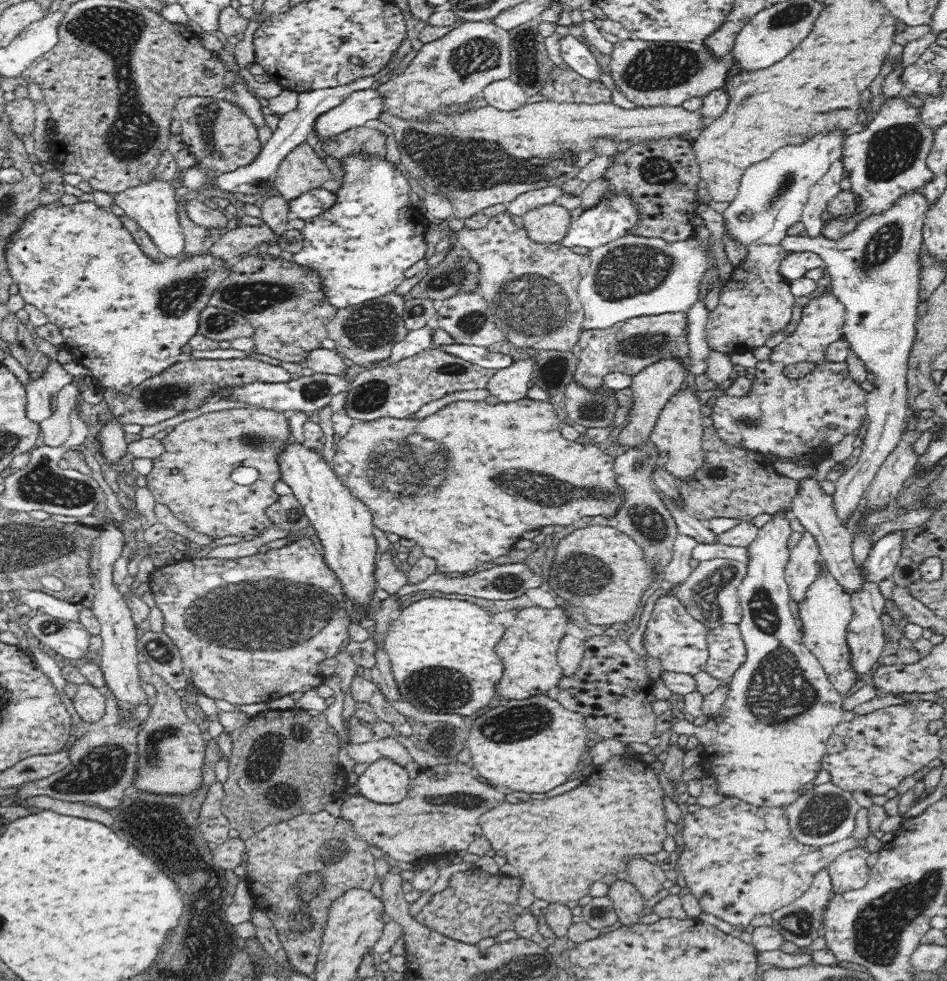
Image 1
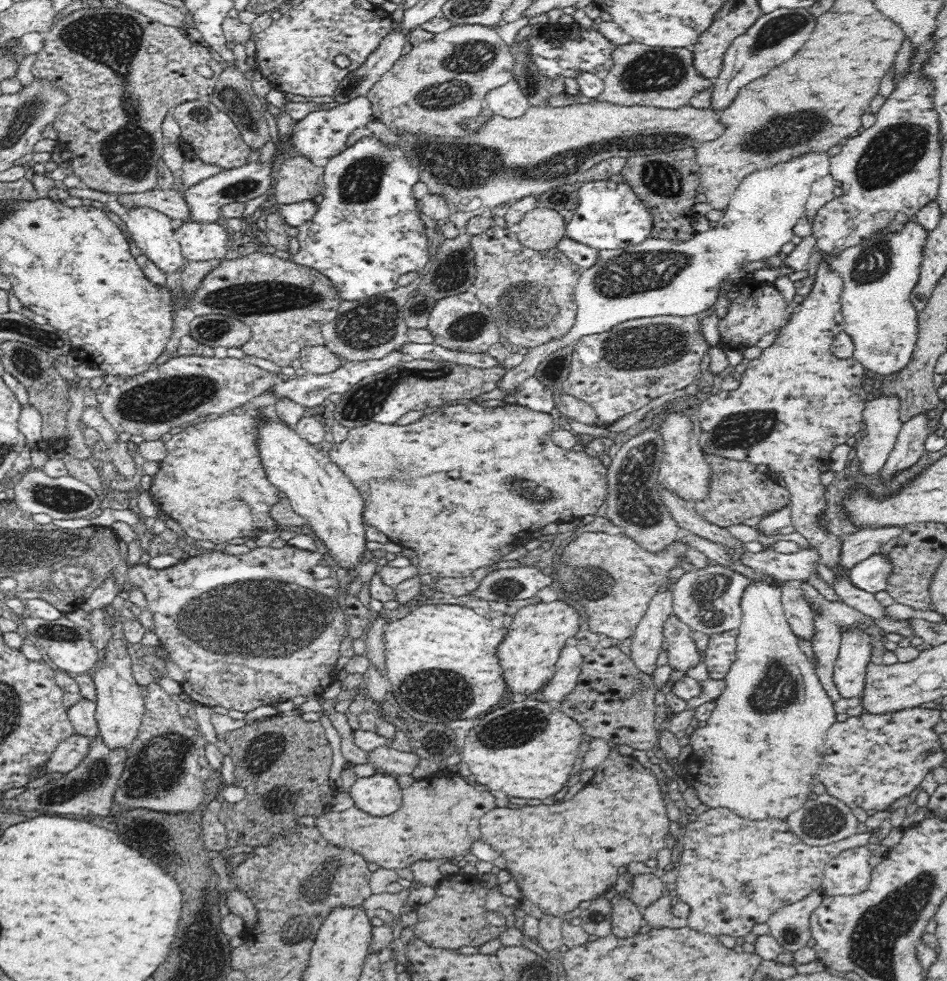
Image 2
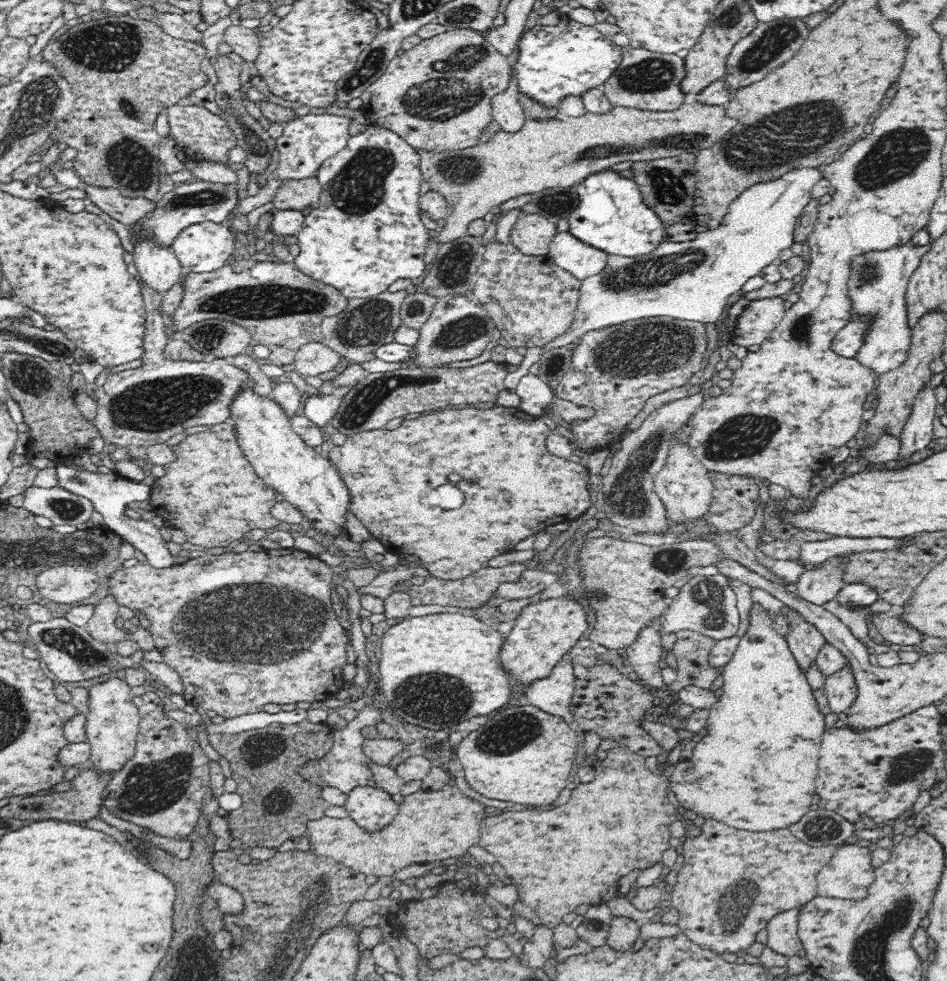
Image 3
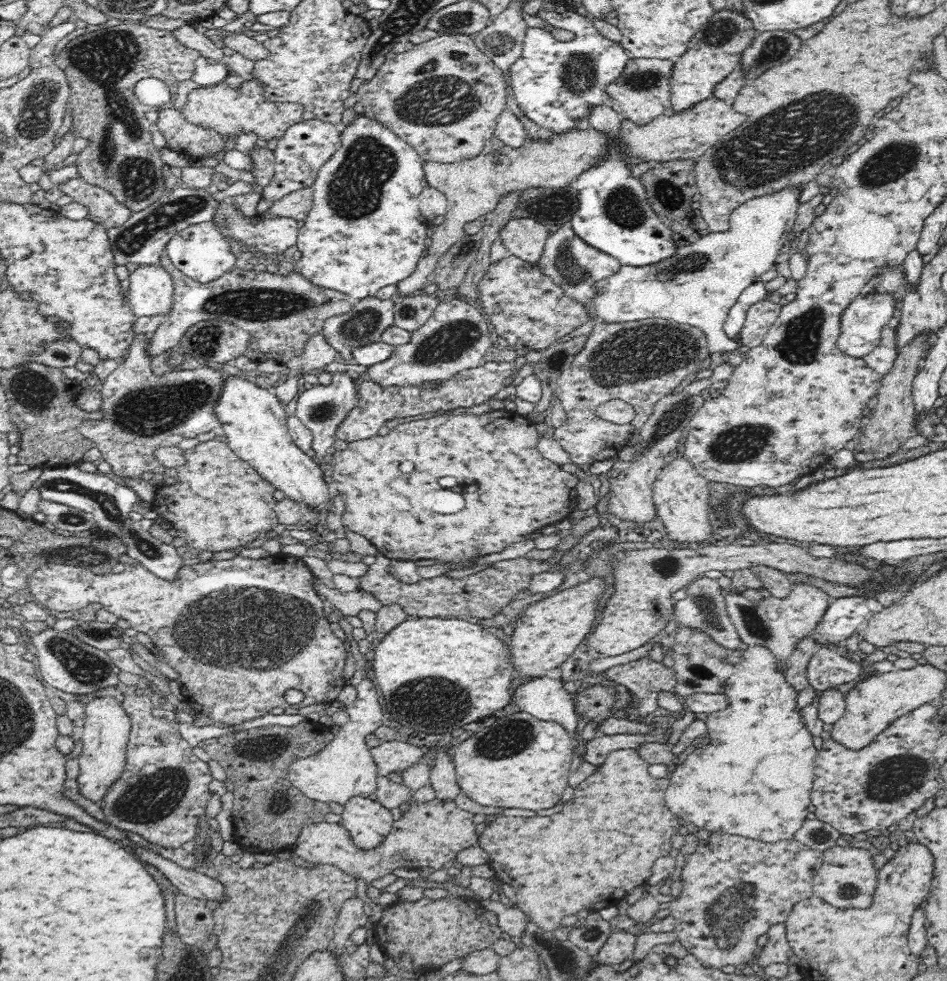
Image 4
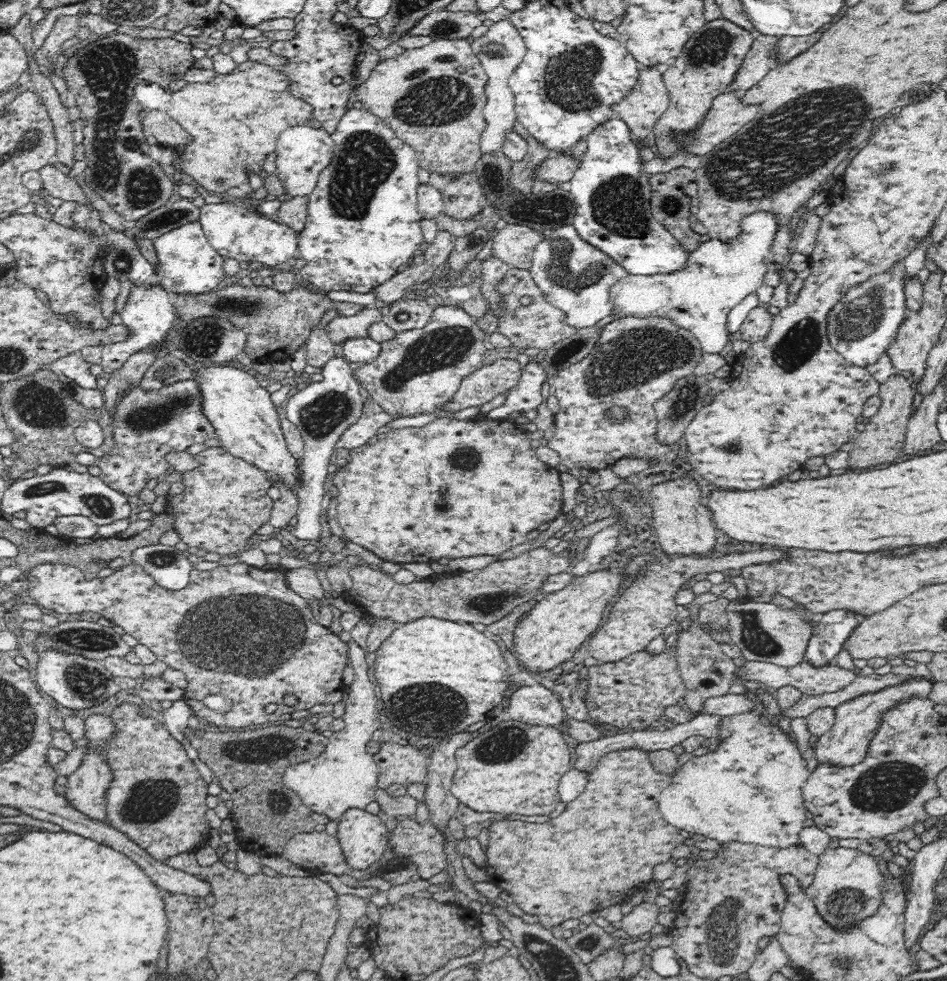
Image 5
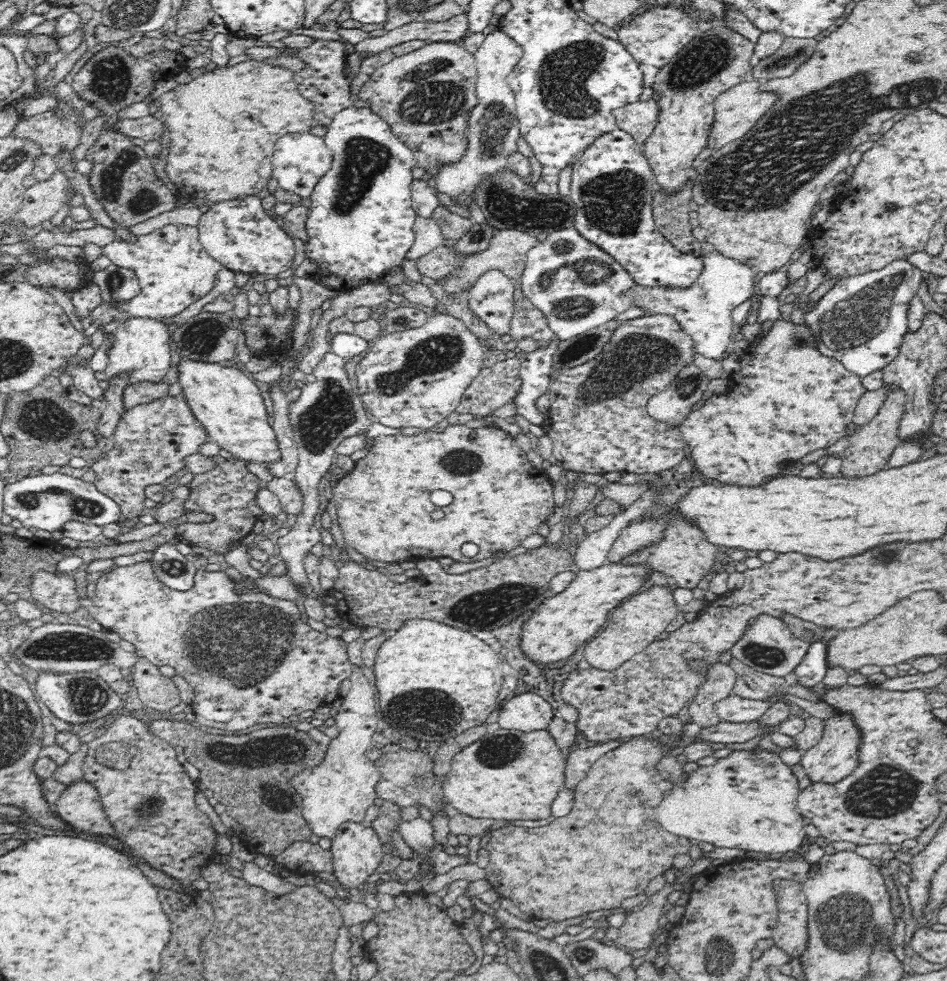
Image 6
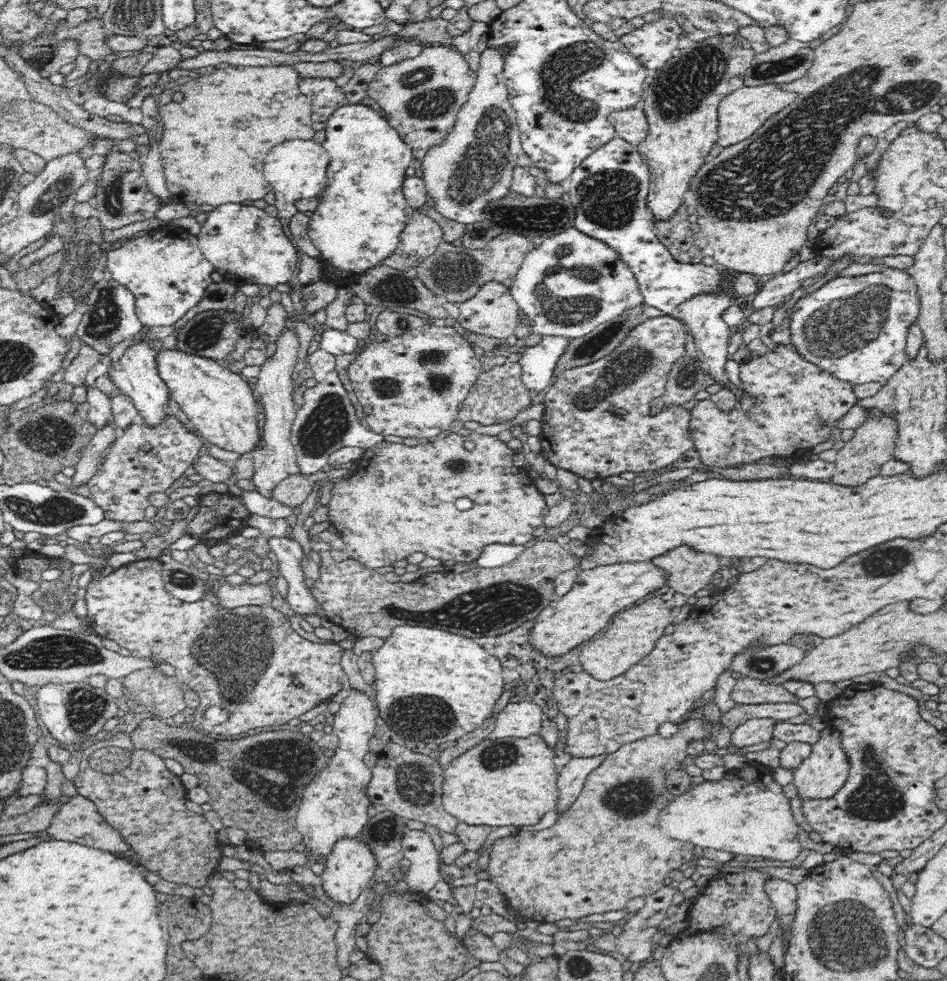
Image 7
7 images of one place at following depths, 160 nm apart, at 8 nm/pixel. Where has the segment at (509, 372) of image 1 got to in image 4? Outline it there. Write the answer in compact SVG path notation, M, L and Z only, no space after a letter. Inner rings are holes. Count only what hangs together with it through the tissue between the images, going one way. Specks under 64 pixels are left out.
M803 186L799 187L788 187L784 188L784 190L779 190L778 192L770 194L770 196L761 196L748 200L747 203L741 204L732 214L730 214L730 230L728 232L712 232L708 234L708 236L702 236L702 238L696 238L696 242L692 244L678 245L676 254L671 256L669 259L665 261L659 262L658 264L646 265L643 267L633 267L633 266L624 266L618 269L618 272L615 272L612 276L605 278L604 280L598 280L595 282L595 287L597 293L595 297L591 300L591 307L587 314L589 316L599 316L602 321L606 321L608 323L618 323L618 322L634 322L635 320L642 319L653 319L653 318L661 318L666 320L673 320L678 324L685 324L696 327L700 329L705 334L707 347L709 350L709 354L714 354L715 352L728 352L729 350L738 349L738 343L734 342L723 329L725 320L727 319L727 314L729 310L732 308L733 304L736 304L738 297L746 288L748 288L751 284L755 282L761 281L761 276L770 269L774 268L776 264L776 258L778 258L778 252L780 252L780 248L784 246L784 243L788 240L788 233L793 230L793 226L796 220L796 214L798 210L798 195L800 190L802 190Z

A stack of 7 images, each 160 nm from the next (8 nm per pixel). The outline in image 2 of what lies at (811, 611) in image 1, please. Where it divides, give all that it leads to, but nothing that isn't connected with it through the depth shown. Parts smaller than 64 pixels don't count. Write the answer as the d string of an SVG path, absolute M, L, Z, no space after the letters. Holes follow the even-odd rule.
M808 583L803 584L800 589L802 589L802 594L805 598L811 600L811 606L815 609L815 635L811 642L811 646L813 647L816 657L817 667L815 669L818 679L820 679L820 686L824 691L826 691L826 693L828 693L828 697L832 699L832 702L836 702L836 700L840 700L840 693L838 693L838 689L836 689L836 685L834 685L834 681L832 681L832 670L834 670L834 662L836 662L836 656L838 656L838 650L842 638L842 635L840 635L840 628L857 625L866 618L866 615L858 612L852 607L849 607L842 601L829 602L824 598L824 596L822 596L822 594L818 593L818 590L814 589L814 587Z

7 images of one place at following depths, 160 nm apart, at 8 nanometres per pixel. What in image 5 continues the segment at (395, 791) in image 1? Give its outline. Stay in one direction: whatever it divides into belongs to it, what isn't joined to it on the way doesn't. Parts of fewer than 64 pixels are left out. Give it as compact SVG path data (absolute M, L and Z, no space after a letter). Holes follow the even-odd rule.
M348 809L338 820L338 843L346 865L366 870L386 854L389 833L383 815L372 815L366 809Z

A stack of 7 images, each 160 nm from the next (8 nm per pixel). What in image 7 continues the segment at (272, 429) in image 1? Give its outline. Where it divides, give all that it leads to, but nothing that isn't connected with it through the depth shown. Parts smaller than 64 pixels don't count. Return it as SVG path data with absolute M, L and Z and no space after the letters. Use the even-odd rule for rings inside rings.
M206 494L199 498L200 512L187 525L187 533L192 536L199 536L204 543L209 543L212 539L223 541L230 535L234 535L236 530L246 522L250 516L246 506L242 503L240 497L235 498L226 494Z

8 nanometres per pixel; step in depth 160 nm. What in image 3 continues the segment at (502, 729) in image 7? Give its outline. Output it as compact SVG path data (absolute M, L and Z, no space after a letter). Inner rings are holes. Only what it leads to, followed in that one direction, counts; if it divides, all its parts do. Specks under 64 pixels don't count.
M570 661L565 665L561 662L559 665L556 664L546 678L530 682L527 690L523 690L523 694L528 705L546 714L562 718L572 726L574 732L579 732L574 726L574 715L570 710L576 688L576 679L574 679L572 669Z

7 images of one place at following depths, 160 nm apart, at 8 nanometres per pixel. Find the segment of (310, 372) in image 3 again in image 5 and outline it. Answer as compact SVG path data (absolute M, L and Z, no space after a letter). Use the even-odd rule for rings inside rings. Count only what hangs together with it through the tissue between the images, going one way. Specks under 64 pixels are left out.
M335 308L326 310L326 312L322 314L322 318L320 318L320 324L318 324L308 335L305 342L308 365L321 368L331 358L339 355L338 347L330 340L325 330L327 324L338 315L339 312Z

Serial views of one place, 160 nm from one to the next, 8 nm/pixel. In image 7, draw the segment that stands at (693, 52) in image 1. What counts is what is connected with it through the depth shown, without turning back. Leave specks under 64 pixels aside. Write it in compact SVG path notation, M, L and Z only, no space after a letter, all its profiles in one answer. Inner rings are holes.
M640 105L627 111L612 112L608 120L612 123L616 136L634 146L640 144L648 134L648 121Z

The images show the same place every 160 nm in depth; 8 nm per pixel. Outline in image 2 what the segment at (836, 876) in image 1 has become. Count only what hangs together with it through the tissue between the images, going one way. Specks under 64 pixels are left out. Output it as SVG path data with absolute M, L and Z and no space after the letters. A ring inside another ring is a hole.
M865 846L852 847L843 850L829 860L824 868L824 878L822 880L823 896L852 896L864 892L870 884L873 868L870 867L871 851Z

